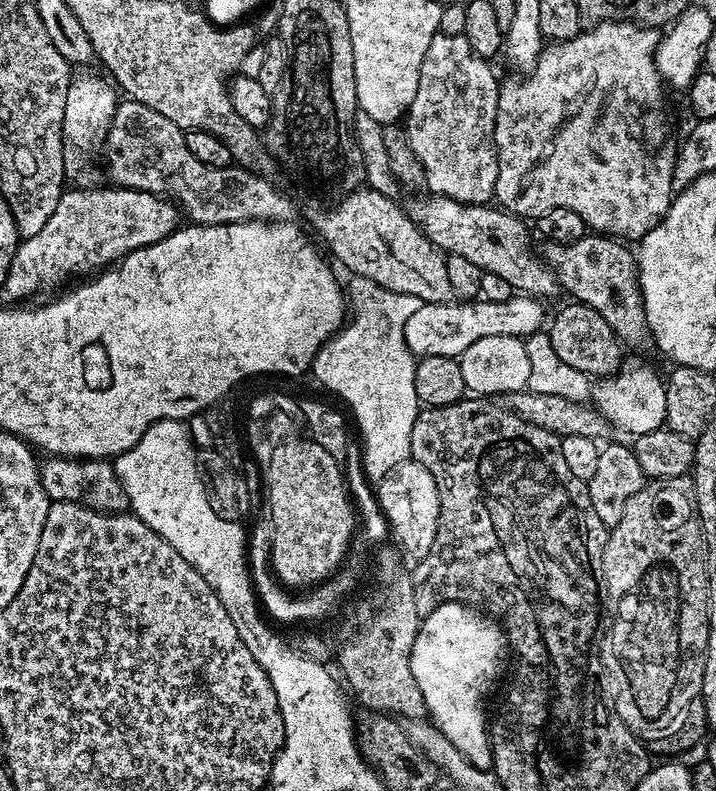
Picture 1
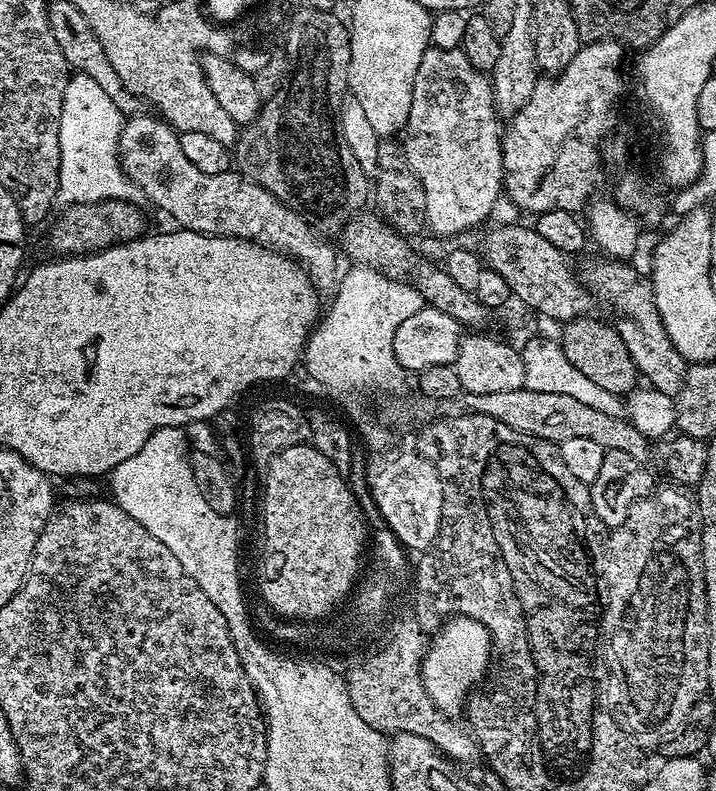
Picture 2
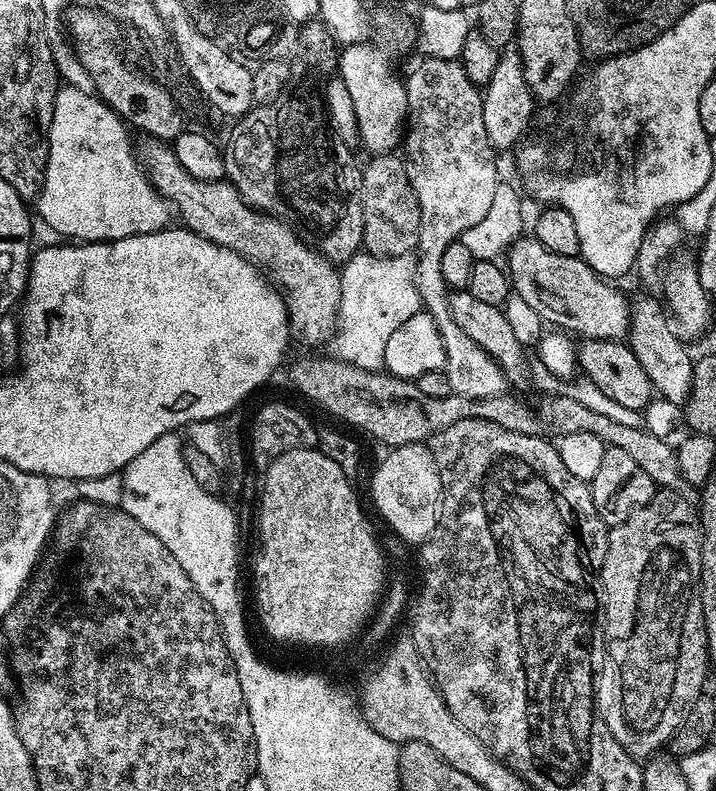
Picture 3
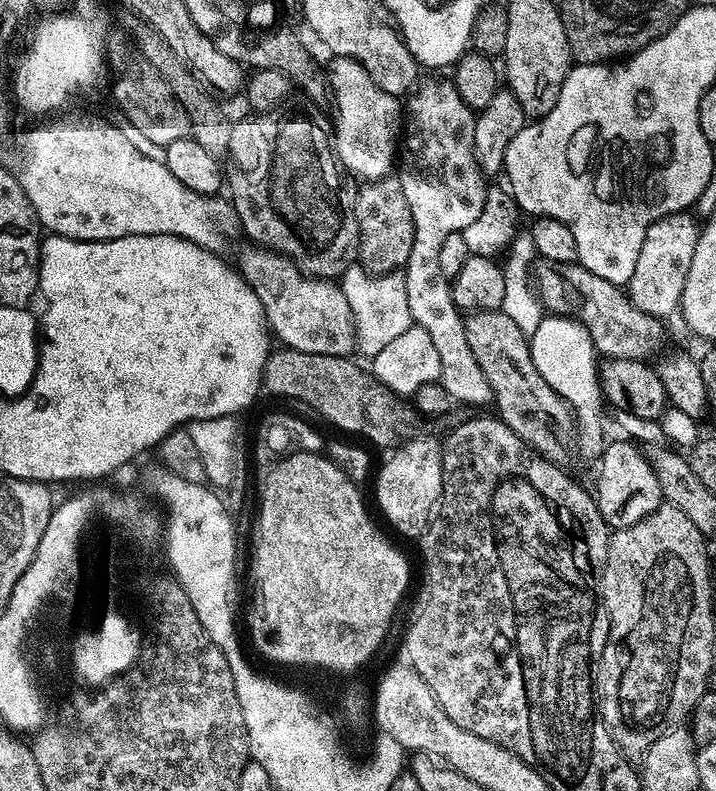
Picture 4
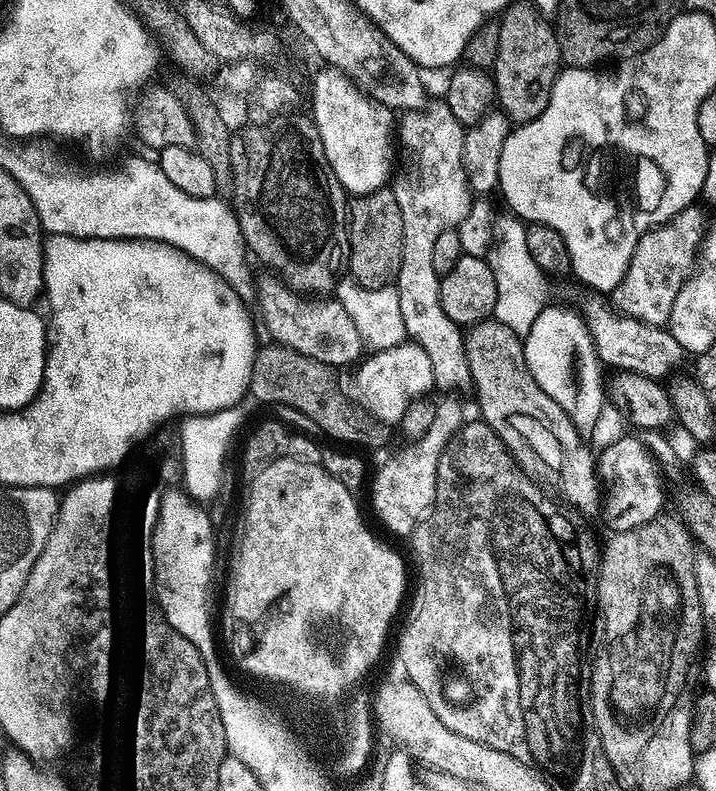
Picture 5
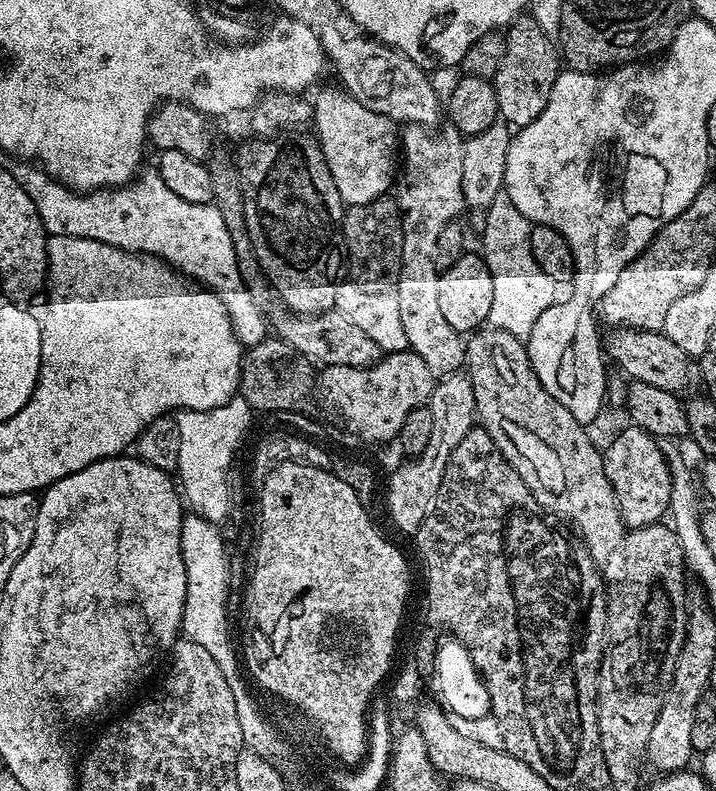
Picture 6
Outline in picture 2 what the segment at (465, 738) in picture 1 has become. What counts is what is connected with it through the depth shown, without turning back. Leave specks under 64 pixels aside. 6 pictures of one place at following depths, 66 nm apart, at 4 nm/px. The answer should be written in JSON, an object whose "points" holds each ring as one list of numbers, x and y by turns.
{"points":[[453,616,443,621,433,636,436,637,431,637,420,662,420,677,433,706,445,716,456,718,465,711,468,693,484,679,490,667,494,656,492,636,482,622,469,616]]}

